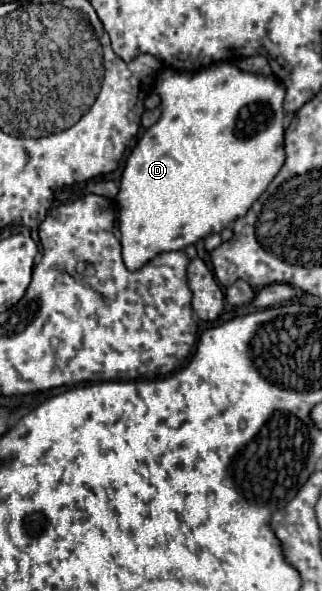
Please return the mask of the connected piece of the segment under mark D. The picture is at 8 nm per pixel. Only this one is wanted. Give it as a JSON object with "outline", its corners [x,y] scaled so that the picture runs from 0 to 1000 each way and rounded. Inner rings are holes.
{"outline":[[[708,103],[665,107],[646,117],[609,122],[556,122],[516,117],[484,134],[484,157],[497,161],[503,198],[497,198],[497,205],[484,212],[472,212],[441,228],[441,235],[422,245],[422,252],[410,252],[404,266],[391,269],[391,283],[385,283],[379,306],[373,306],[373,323],[366,323],[366,343],[373,343],[373,371],[366,374],[373,374],[379,438],[385,448],[398,455],[410,455],[410,459],[435,455],[472,435],[484,435],[484,431],[497,431],[509,425],[571,421],[578,415],[596,415],[596,411],[609,411],[621,404],[640,404],[658,394],[683,394],[720,374],[758,367],[758,360],[770,360],[783,343],[807,333],[807,327],[820,327],[820,320],[839,313],[839,306],[857,299],[857,293],[876,286],[876,279],[888,272],[888,259],[882,259],[882,212],[876,212],[876,205],[882,205],[876,171],[882,171],[888,151],[851,127],[826,130],[826,127],[770,124],[770,120],[739,117],[727,107],[708,107]]]}

